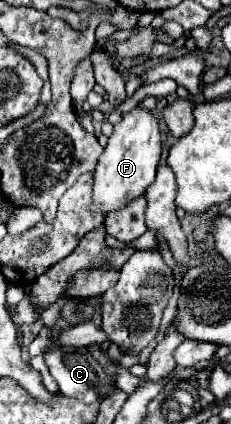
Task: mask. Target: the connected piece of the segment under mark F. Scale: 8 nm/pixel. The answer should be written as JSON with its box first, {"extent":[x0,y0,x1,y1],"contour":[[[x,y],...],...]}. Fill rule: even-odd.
{"extent":[91,108,161,218],"contour":[[[133,108],[123,114],[123,120],[109,136],[109,144],[97,160],[93,172],[93,202],[91,212],[101,212],[107,218],[109,212],[125,208],[131,200],[145,194],[155,180],[155,170],[161,158],[161,134],[155,116],[149,110]]]}

